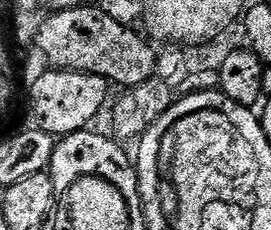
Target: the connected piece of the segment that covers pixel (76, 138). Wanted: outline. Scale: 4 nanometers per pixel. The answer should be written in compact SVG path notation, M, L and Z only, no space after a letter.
M85 130L75 132L69 136L62 136L56 140L54 154L50 158L46 169L48 177L52 179L52 185L57 197L67 197L70 186L78 182L84 176L100 176L103 180L111 180L126 198L128 211L133 214L143 213L144 197L140 194L140 173L136 171L133 157L120 144L115 144L108 136L100 132Z

